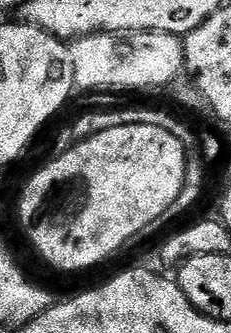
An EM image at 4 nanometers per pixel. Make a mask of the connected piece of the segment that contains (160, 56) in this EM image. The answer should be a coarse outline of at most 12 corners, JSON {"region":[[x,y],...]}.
{"region":[[97,32],[72,41],[74,85],[164,89],[182,37]]}

